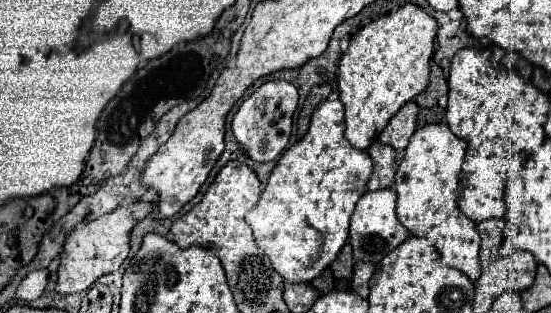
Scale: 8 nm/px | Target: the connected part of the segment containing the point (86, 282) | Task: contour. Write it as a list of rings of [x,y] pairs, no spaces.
[[[138,201],[130,209],[118,207],[112,213],[106,213],[90,223],[86,223],[80,229],[74,229],[66,235],[62,253],[60,253],[60,267],[58,267],[58,281],[56,281],[56,291],[58,293],[80,293],[86,291],[100,275],[116,271],[124,259],[128,257],[128,235],[132,227],[144,219],[152,211],[152,203],[142,203]]]

